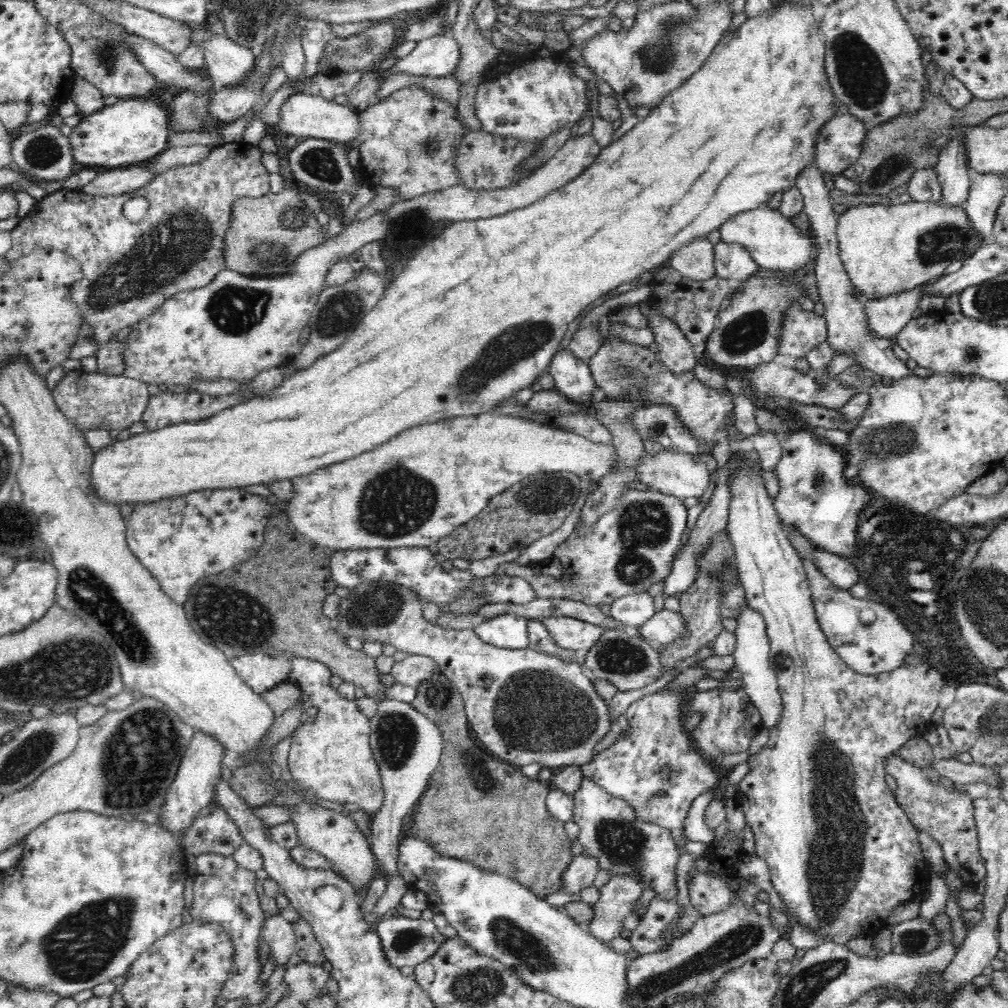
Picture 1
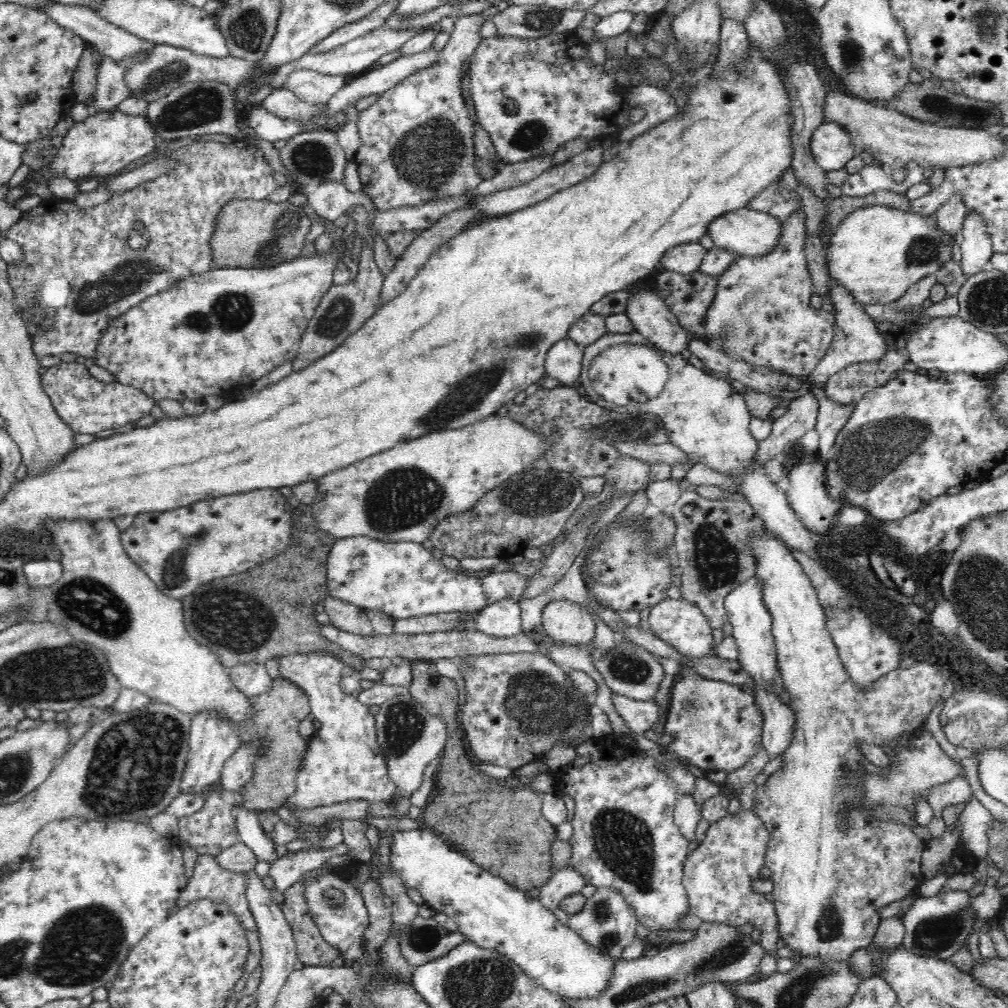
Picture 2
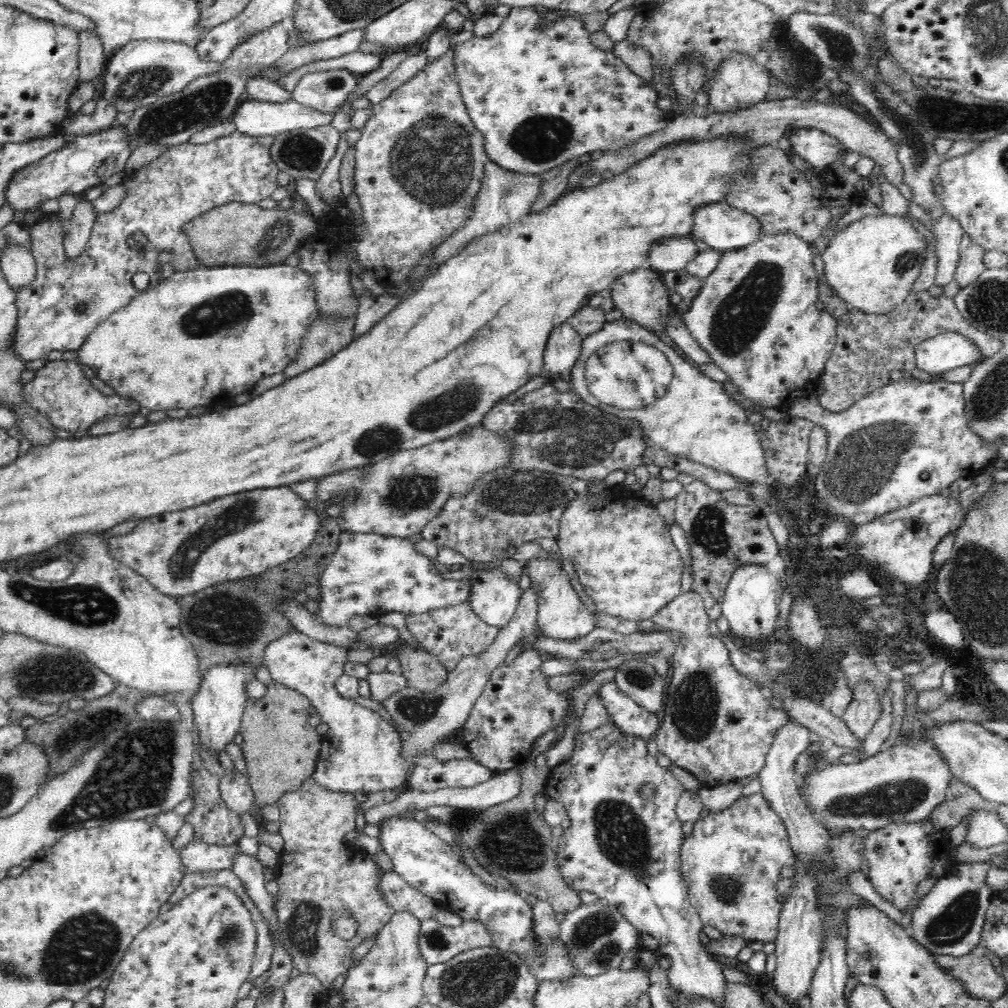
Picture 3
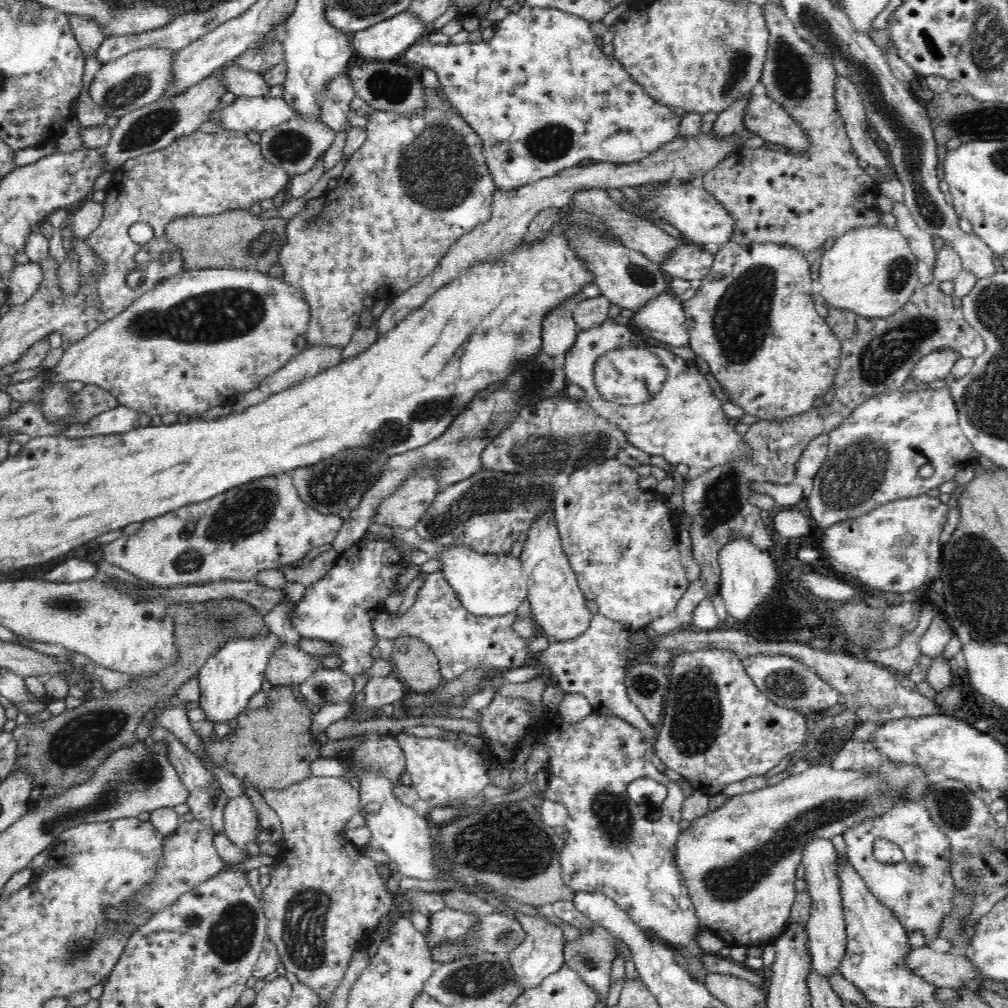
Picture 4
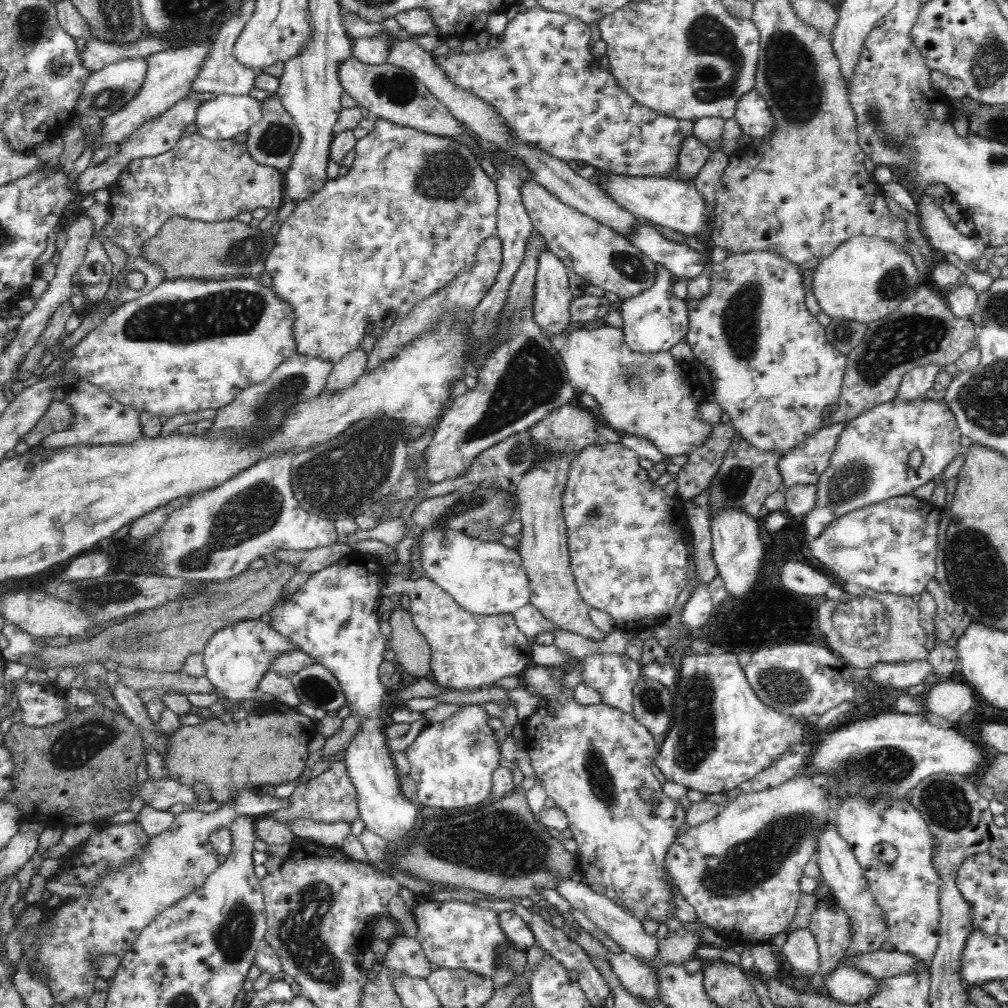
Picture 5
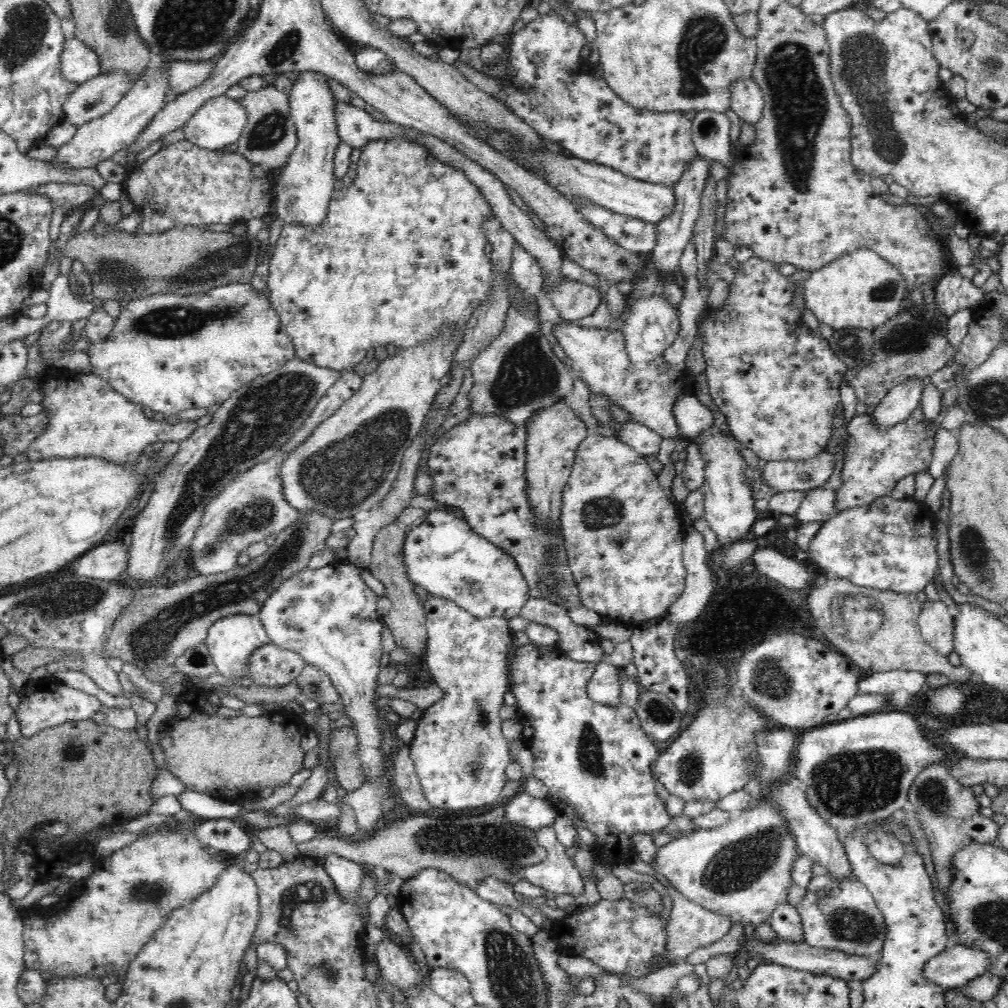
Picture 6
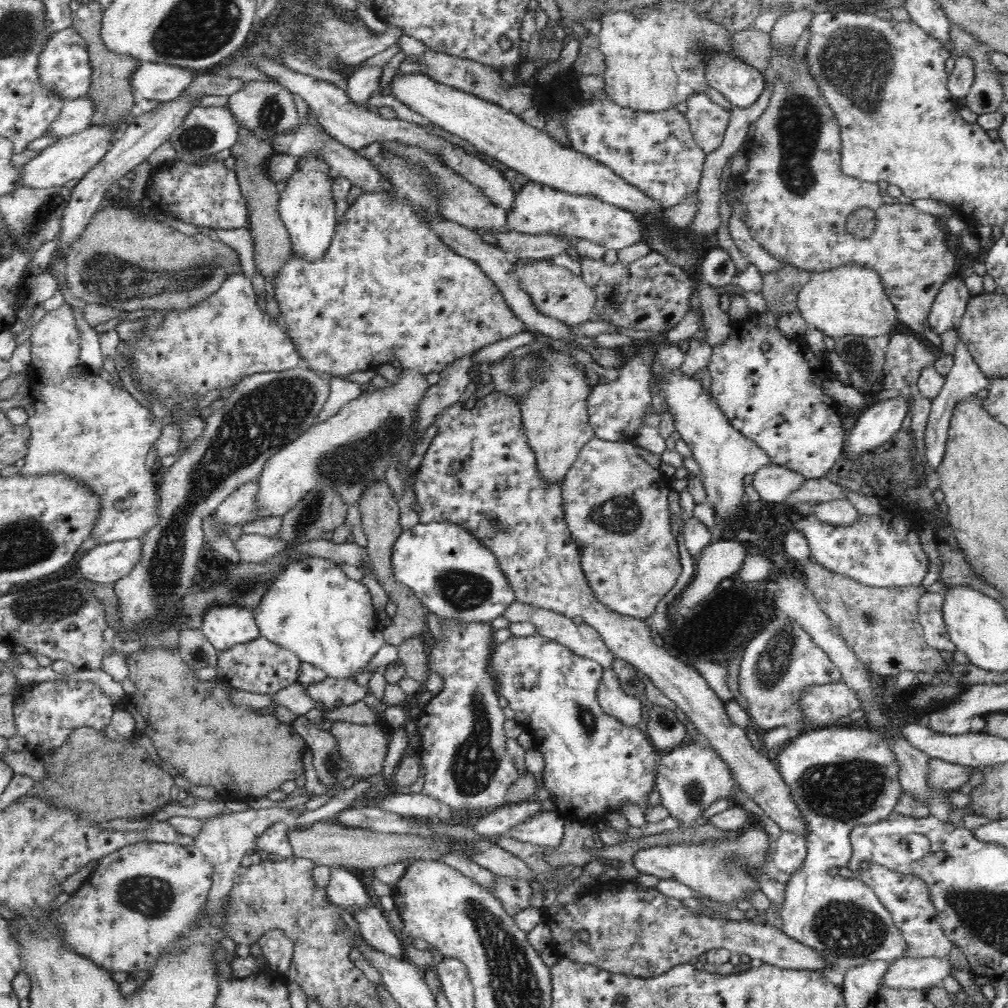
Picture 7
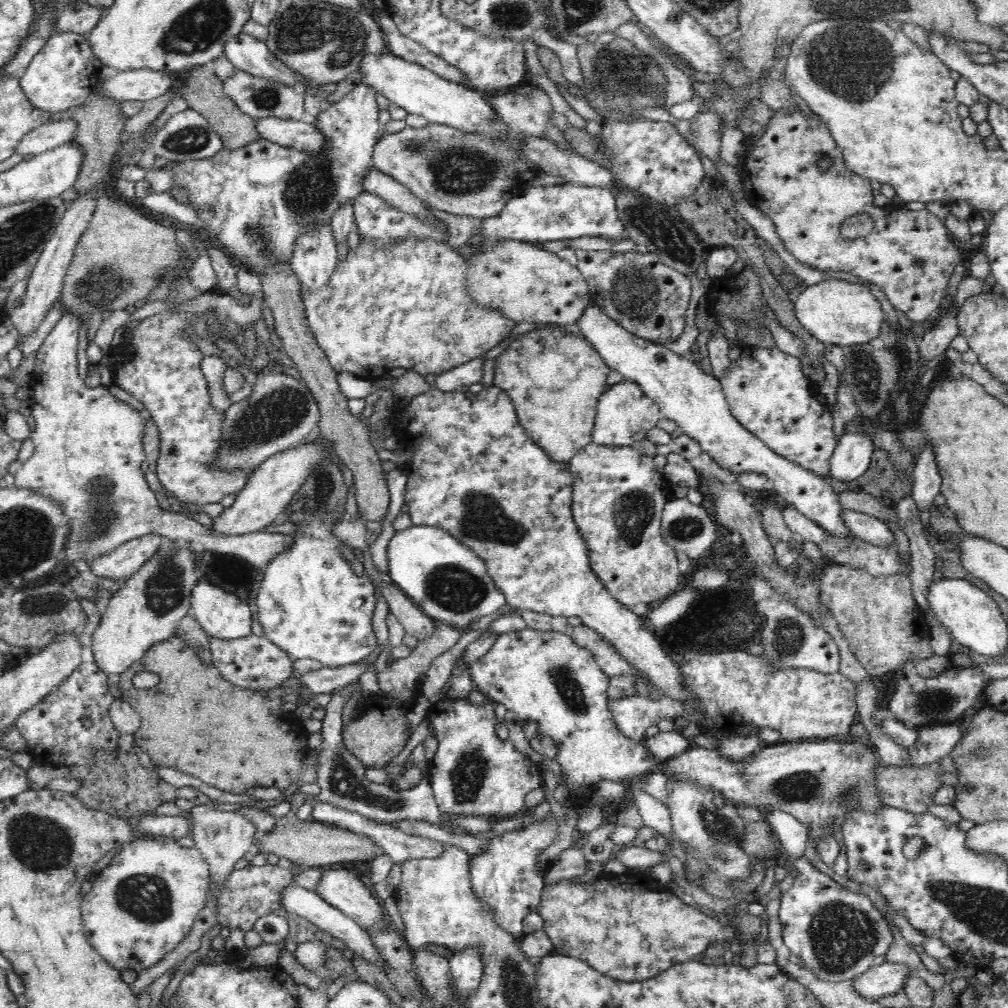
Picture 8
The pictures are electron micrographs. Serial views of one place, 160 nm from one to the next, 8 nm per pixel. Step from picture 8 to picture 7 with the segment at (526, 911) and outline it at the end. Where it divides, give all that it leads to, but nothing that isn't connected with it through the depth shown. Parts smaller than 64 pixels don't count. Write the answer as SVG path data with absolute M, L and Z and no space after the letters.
M497 876L497 890L494 896L513 918L532 904L533 890L523 879Z

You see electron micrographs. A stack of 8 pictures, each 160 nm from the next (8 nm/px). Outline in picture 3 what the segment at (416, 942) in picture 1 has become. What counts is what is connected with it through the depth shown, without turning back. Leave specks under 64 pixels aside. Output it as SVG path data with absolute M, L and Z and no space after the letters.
M424 918L418 934L418 951L427 965L446 962L461 951L491 946L492 940L485 926L464 921L457 927L440 924L435 918Z

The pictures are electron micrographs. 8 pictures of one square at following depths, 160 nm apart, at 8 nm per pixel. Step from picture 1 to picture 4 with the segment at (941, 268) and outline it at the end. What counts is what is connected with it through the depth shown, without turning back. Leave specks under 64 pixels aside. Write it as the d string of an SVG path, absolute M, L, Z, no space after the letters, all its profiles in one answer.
M885 224L864 225L848 230L846 234L834 239L830 250L821 258L821 293L825 303L855 312L866 318L888 318L910 302L914 291L920 287L916 255L908 239L898 227L887 228Z

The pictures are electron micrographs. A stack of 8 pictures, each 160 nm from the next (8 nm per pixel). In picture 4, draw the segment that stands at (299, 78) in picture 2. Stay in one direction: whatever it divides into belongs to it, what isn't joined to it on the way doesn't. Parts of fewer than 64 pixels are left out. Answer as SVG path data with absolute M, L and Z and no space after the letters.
M347 72L333 76L316 96L319 119L337 133L342 130L346 132L351 111L349 104L356 95Z

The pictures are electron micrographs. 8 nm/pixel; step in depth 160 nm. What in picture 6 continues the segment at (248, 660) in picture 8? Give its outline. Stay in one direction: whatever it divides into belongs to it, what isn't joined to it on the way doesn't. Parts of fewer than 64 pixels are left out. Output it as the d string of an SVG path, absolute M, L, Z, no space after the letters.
M270 642L254 650L254 654L250 658L250 664L248 664L250 673L246 677L250 677L254 680L254 683L259 685L282 687L298 678L306 665L306 661L297 652L276 646Z

